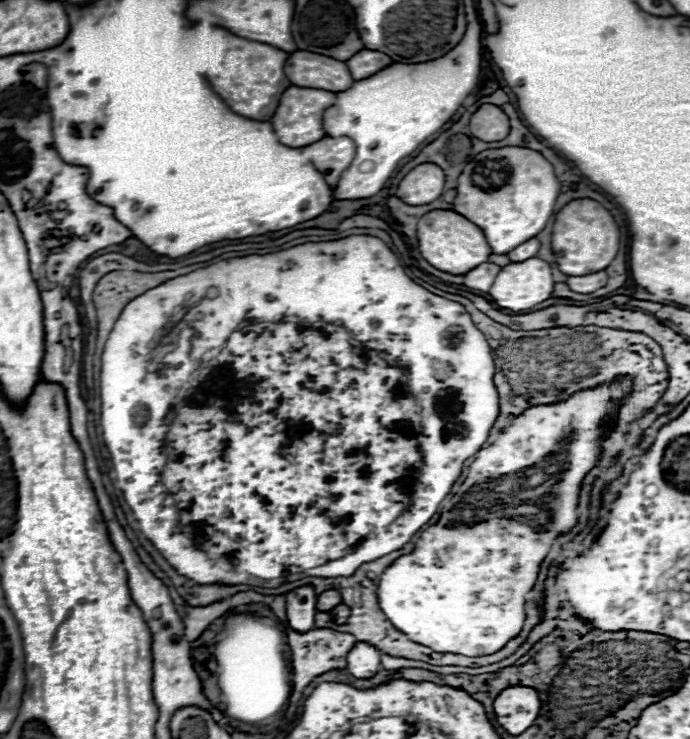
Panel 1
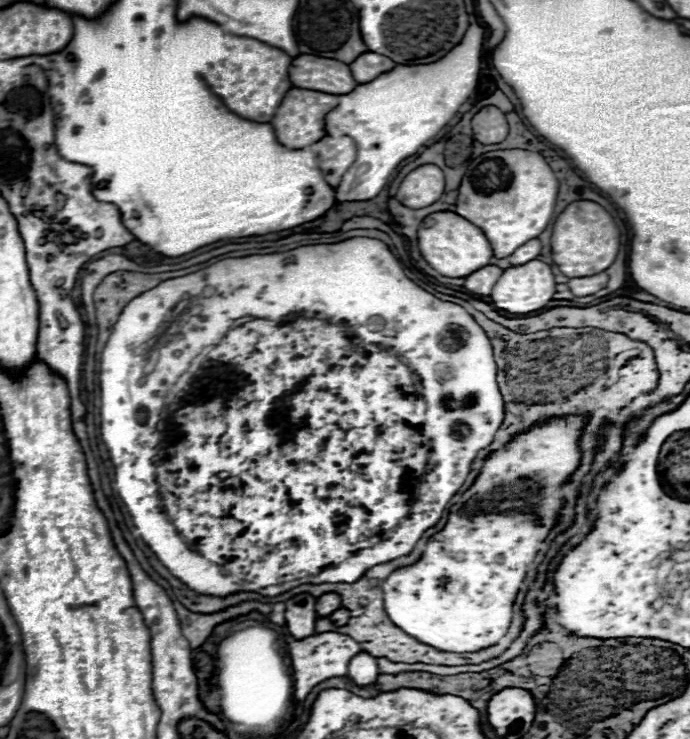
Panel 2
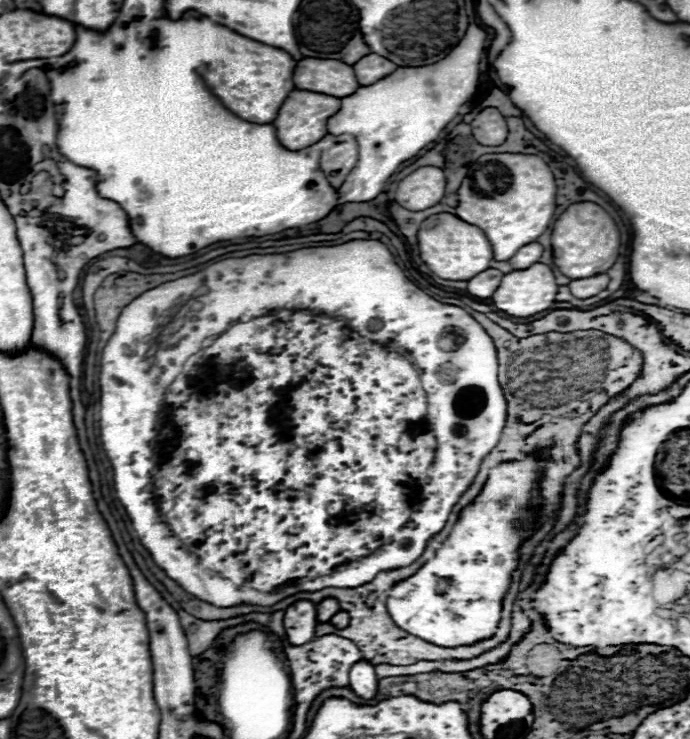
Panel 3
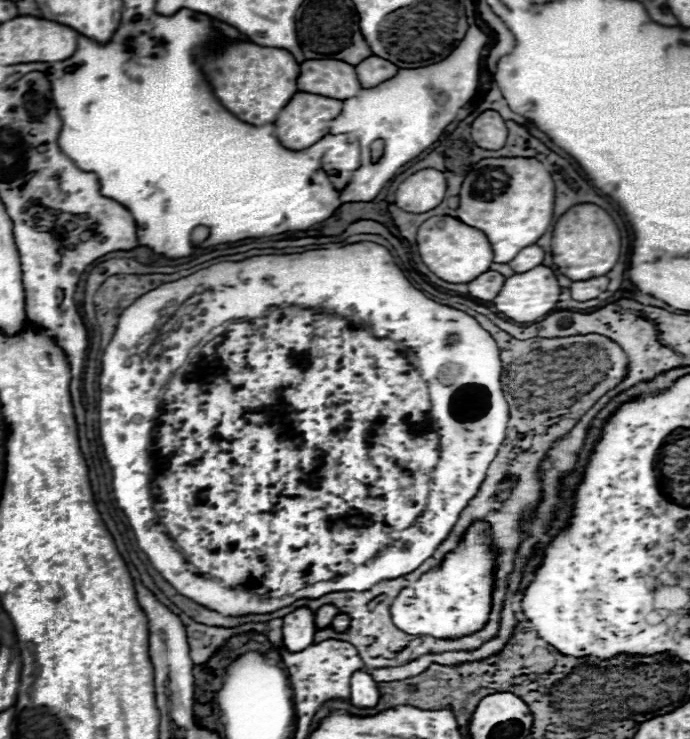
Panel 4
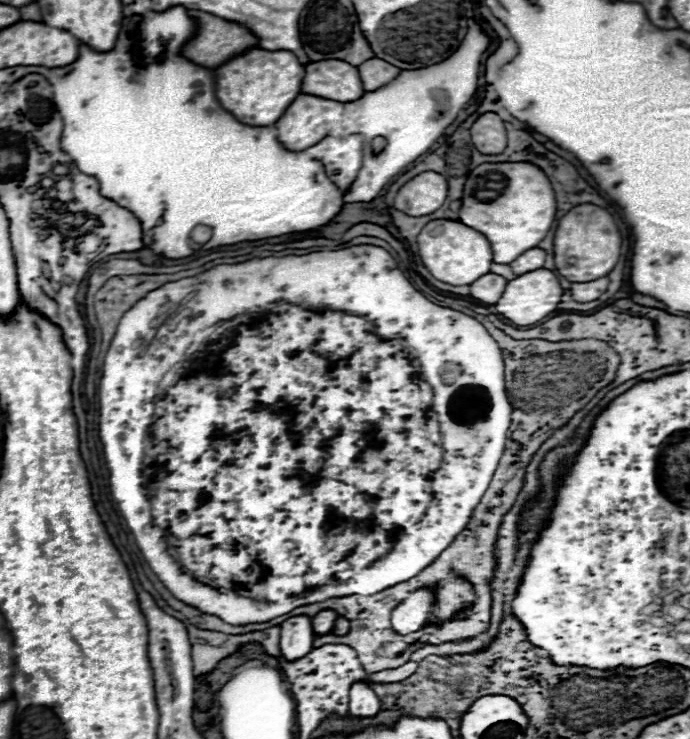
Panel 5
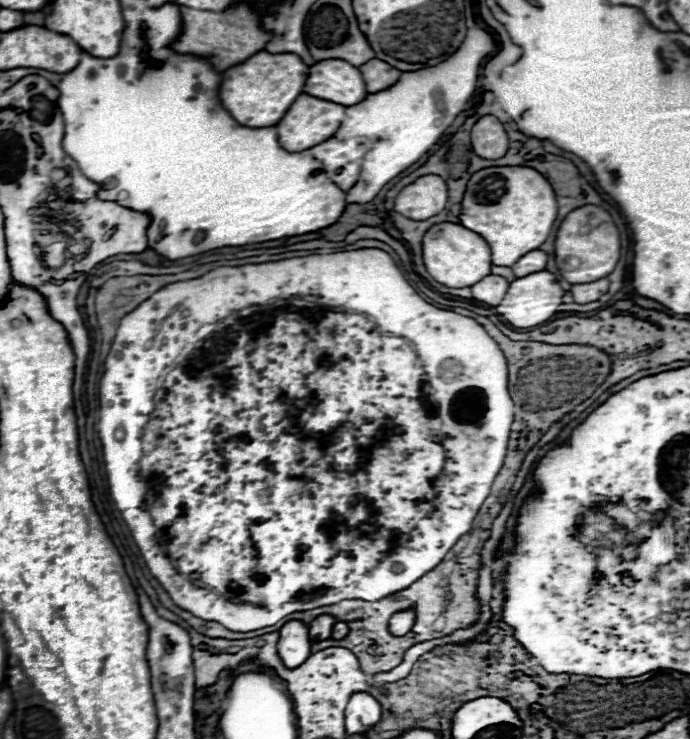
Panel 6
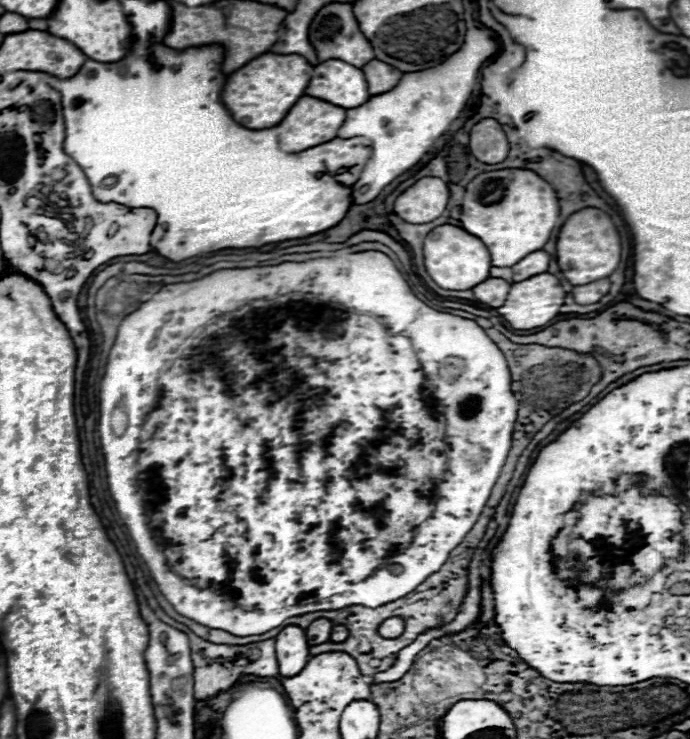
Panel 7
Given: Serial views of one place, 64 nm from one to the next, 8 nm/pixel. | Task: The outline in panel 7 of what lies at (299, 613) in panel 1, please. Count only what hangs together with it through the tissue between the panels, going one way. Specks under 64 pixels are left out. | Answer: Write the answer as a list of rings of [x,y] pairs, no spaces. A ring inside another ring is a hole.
[[[294,624],[286,626],[276,636],[276,660],[280,666],[280,674],[282,676],[298,674],[310,660],[308,648],[310,646],[308,646],[306,630]]]

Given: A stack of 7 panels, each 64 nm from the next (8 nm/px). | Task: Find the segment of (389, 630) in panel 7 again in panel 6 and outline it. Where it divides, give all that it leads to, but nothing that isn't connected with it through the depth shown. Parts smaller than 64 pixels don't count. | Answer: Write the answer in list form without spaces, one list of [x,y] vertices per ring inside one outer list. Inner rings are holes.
[[[402,610],[402,612],[396,612],[388,624],[390,624],[390,632],[394,636],[404,636],[412,630],[414,622],[416,622],[416,612],[414,610]]]

